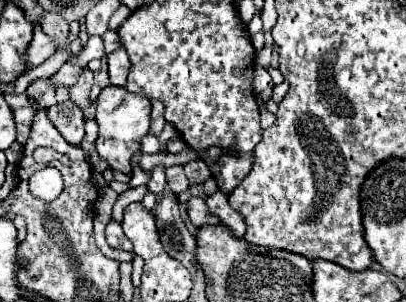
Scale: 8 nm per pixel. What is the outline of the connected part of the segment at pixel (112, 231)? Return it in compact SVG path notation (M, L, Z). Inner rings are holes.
M110 221L110 223L106 225L106 239L108 239L108 243L110 243L114 249L122 249L122 251L134 253L134 251L132 251L132 243L126 239L120 223Z

